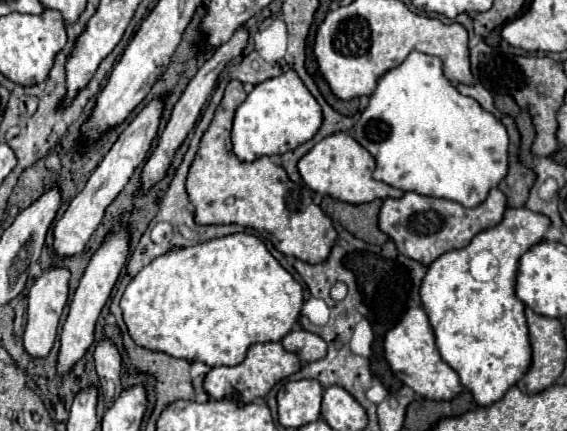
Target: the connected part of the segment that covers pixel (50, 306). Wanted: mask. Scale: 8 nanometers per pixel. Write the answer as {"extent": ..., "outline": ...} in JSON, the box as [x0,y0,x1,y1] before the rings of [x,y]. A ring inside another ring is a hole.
{"extent":[24,268,70,356],"outline":[[[48,268],[44,270],[32,284],[30,294],[28,294],[28,324],[24,332],[24,348],[32,356],[48,356],[50,348],[54,346],[56,334],[58,334],[58,322],[62,316],[62,310],[68,302],[68,280],[70,280],[70,270],[68,268]]]}

